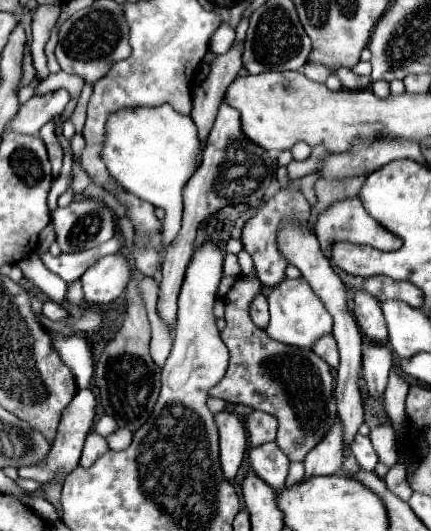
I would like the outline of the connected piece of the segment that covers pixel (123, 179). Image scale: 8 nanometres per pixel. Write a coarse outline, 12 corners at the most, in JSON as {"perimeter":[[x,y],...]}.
{"perimeter":[[170,104],[110,114],[102,162],[134,196],[182,226],[198,168],[190,116]]}

